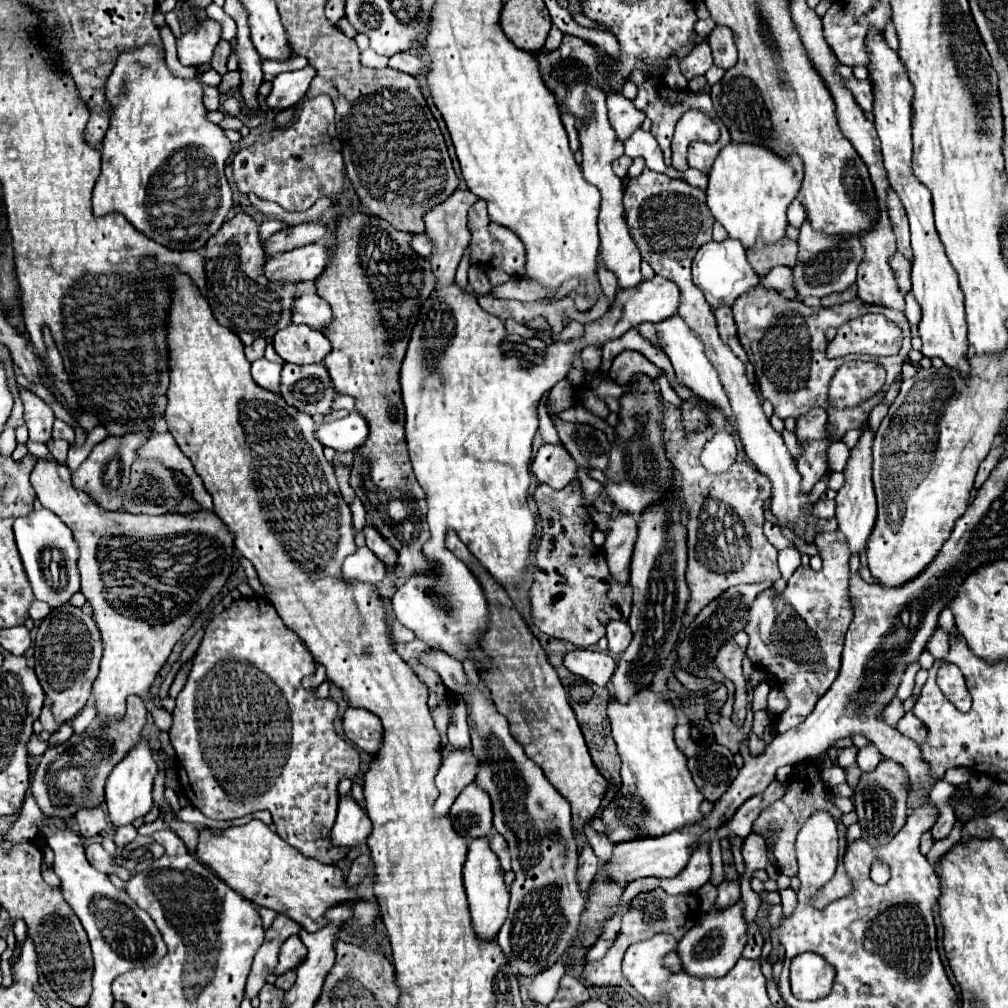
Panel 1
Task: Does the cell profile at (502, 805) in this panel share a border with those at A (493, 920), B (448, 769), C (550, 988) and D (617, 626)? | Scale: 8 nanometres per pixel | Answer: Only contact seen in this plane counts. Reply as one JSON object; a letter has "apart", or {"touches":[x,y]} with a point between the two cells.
{"A":{"touches":[506,913]},"B":{"touches":[478,763]},"C":{"touches":[546,969]},"D":"apart"}

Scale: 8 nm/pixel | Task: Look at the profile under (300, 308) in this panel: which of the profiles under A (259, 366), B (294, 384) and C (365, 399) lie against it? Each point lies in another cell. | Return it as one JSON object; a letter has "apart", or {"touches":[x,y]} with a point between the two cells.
{"A":"apart","B":"apart","C":{"touches":[327,305]}}

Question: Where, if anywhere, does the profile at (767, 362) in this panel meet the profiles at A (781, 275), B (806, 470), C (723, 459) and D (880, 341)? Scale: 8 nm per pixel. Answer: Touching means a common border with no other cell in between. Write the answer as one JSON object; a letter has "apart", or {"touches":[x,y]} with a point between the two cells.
{"A":{"touches":[778,292]},"B":{"touches":[810,409]},"C":"apart","D":{"touches":[858,317]}}

